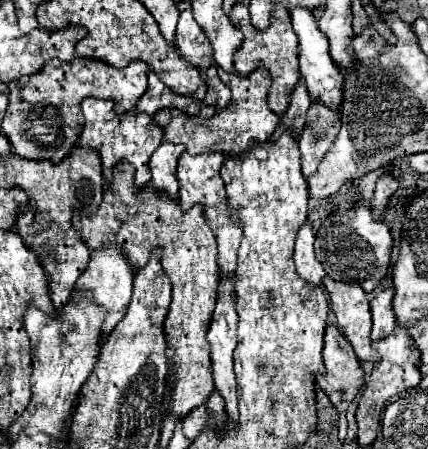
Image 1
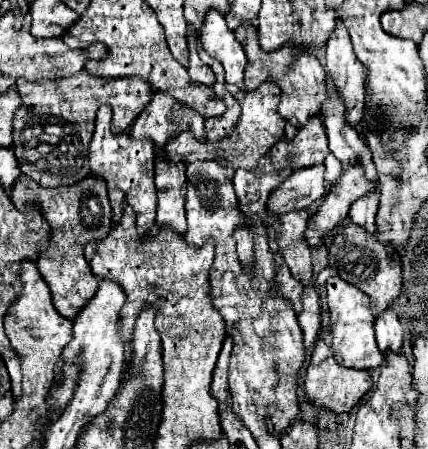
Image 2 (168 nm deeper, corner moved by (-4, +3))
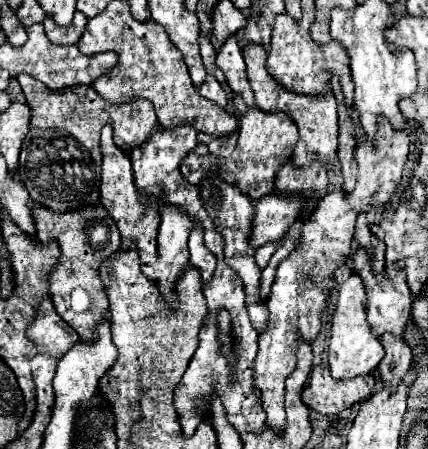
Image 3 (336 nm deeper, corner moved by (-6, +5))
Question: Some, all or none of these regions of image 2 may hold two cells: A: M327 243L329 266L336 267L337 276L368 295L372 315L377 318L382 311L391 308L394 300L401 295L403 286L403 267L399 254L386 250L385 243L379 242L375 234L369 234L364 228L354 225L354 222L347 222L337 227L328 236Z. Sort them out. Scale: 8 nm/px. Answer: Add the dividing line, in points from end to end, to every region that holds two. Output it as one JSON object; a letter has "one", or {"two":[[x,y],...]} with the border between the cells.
{"A":"one"}

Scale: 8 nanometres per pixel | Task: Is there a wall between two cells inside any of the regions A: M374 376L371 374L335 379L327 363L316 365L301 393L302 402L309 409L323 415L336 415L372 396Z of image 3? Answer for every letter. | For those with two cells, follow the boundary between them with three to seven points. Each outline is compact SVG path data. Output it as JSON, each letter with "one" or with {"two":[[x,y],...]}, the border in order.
{"A":"one"}

